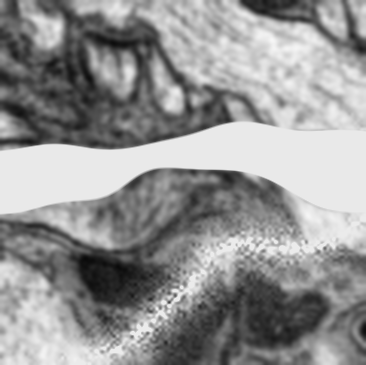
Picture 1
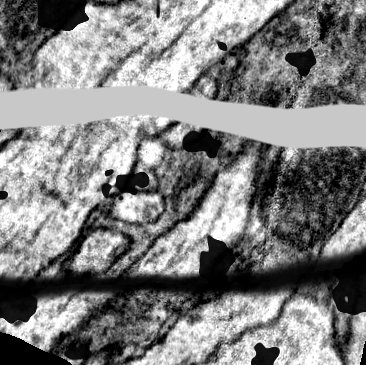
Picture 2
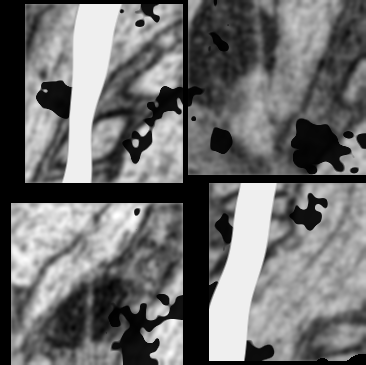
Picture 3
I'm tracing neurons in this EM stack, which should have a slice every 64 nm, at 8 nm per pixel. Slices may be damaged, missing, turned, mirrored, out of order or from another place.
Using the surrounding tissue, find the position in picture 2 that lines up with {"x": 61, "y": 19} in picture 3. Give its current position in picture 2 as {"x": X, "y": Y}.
{"x": 91, "y": 309}

